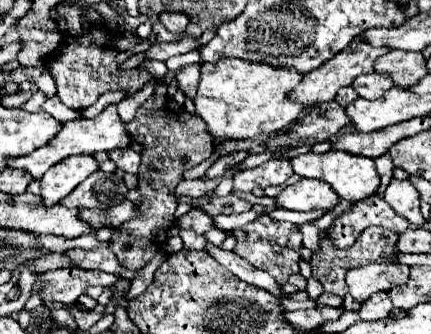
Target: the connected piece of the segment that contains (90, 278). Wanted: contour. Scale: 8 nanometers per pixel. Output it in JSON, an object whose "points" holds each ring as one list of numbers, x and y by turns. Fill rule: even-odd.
{"points":[[60,268,46,274,40,274,34,284,34,292,44,288,44,298,52,302,62,302,64,306,76,304,78,296,86,294,90,286,114,286,120,278,102,270,84,270,84,268]]}

